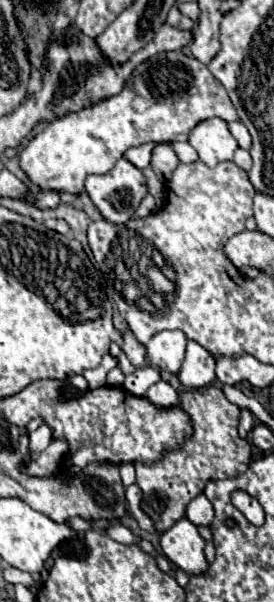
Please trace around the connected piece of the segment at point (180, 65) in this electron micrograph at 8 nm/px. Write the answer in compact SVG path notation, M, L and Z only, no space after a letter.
M184 51L154 55L134 71L138 75L116 97L48 123L22 149L20 167L36 187L78 195L84 191L86 177L106 175L124 157L124 149L150 141L186 141L188 133L208 117L220 117L226 123L240 121L220 81L216 81L206 65Z

